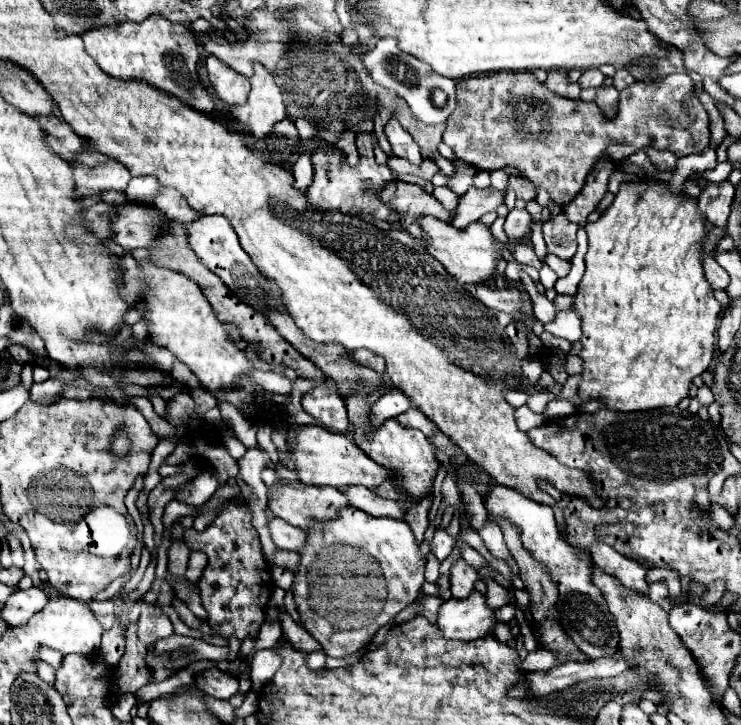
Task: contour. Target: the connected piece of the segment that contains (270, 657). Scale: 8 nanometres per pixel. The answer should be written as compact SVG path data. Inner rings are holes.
M277 648L261 650L259 654L253 654L251 658L251 682L253 692L261 692L261 688L271 680L271 676L277 672L281 664L281 654L277 654Z

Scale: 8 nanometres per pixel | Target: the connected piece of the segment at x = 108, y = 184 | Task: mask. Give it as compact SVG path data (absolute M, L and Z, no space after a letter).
M87 148L83 156L79 156L79 164L73 164L73 168L77 182L75 192L79 192L79 198L107 190L125 192L129 184L129 170L123 168L121 162L109 158L107 154L101 154L99 150Z

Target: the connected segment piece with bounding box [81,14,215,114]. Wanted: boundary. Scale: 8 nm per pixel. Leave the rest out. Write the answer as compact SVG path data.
M161 14L149 16L145 22L113 22L95 26L91 30L85 30L81 34L85 42L87 54L93 56L93 60L111 76L121 80L139 78L143 82L149 82L157 86L159 90L167 94L179 96L185 104L197 104L203 102L203 112L213 112L213 100L203 90L197 78L197 60L201 58L199 44L187 24L173 24L171 20L163 18Z

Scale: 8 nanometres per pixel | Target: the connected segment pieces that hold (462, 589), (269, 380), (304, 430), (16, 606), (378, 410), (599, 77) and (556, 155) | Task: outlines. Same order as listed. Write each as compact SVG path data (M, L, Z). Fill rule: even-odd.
M459 560L451 568L451 594L457 600L467 598L475 590L475 582L479 580L479 574L473 566L469 566L465 560Z
M253 372L255 380L259 380L259 384L263 384L263 388L267 388L273 394L289 394L291 390L291 382L285 374L275 374L275 372Z
M301 426L295 448L293 448L293 460L295 460L295 468L299 470L299 480L305 484L313 484L313 486L345 488L345 486L359 484L359 486L373 490L387 480L395 480L395 474L391 468L385 468L373 462L345 434L331 432L321 426Z
M31 586L27 590L15 590L3 604L3 618L11 626L23 626L29 622L31 616L41 612L47 602L49 602L47 592L37 586Z
M391 386L391 390L387 390L375 404L371 410L371 420L373 426L375 424L383 424L383 420L387 418L397 418L399 414L407 412L413 406L413 402L409 400L409 396L405 396L399 388Z
M601 70L599 72L583 72L579 78L579 86L581 88L599 88L603 84L603 80L605 80L605 76Z
M531 72L459 78L457 108L447 118L443 142L459 160L475 168L513 166L521 170L529 180L547 188L557 204L565 206L581 192L585 176L603 154L619 162L653 144L677 156L703 152L709 146L709 116L699 98L691 96L691 88L693 80L687 74L671 74L651 84L635 82L623 90L617 116L607 120L597 104L561 98L539 84Z

